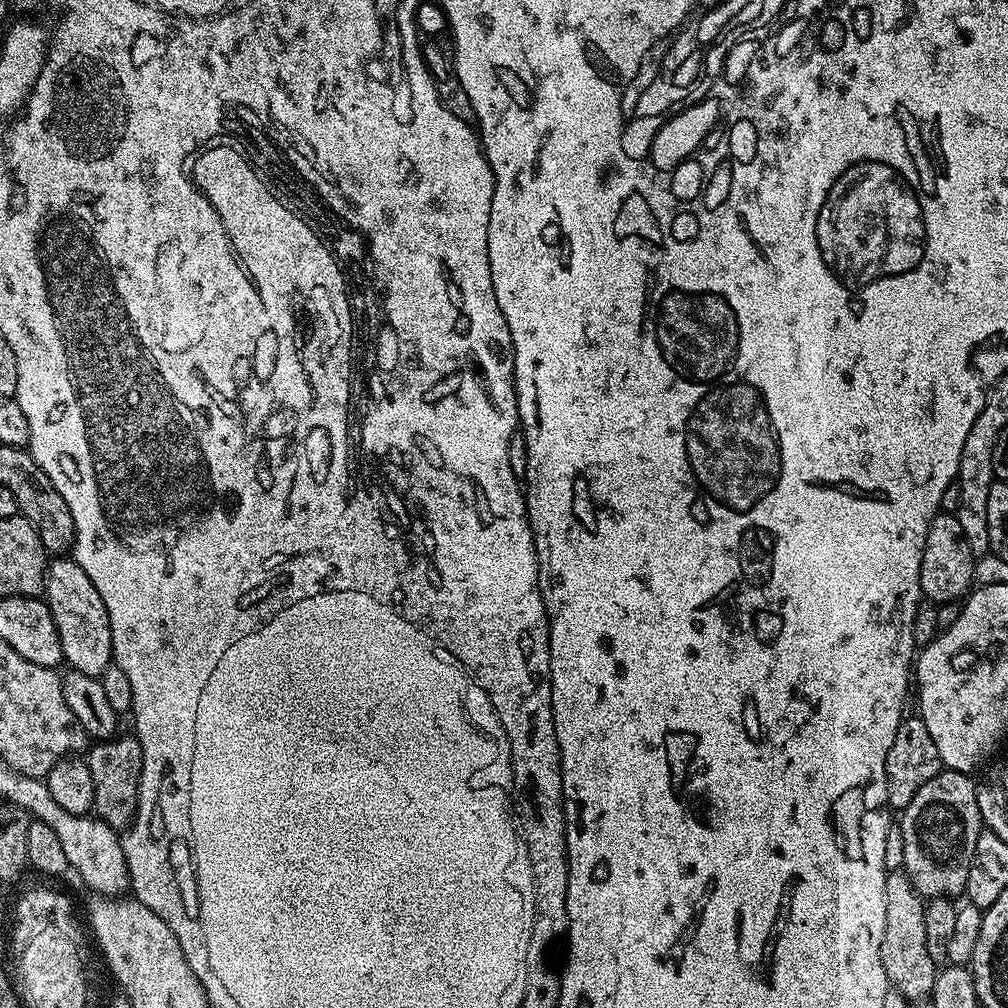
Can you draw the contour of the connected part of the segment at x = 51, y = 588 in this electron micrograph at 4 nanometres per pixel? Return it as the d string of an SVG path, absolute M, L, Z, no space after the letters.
M56 558L47 565L44 573L43 599L58 628L58 638L62 642L63 663L73 672L100 677L108 669L112 659L112 635L110 618L94 582L86 578L86 570L78 566L75 558Z

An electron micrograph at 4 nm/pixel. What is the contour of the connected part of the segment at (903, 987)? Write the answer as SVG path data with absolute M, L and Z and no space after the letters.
M902 870L884 877L886 898L886 930L882 934L882 966L889 985L907 1000L927 1000L934 990L938 966L926 950L925 897L921 896Z

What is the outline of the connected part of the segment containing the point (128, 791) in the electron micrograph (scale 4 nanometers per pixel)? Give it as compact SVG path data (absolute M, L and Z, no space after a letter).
M117 734L110 740L93 743L87 749L86 759L90 766L90 774L94 778L92 806L95 815L117 830L131 828L132 820L136 816L136 799L140 789L143 757L140 741L132 734L128 736Z

